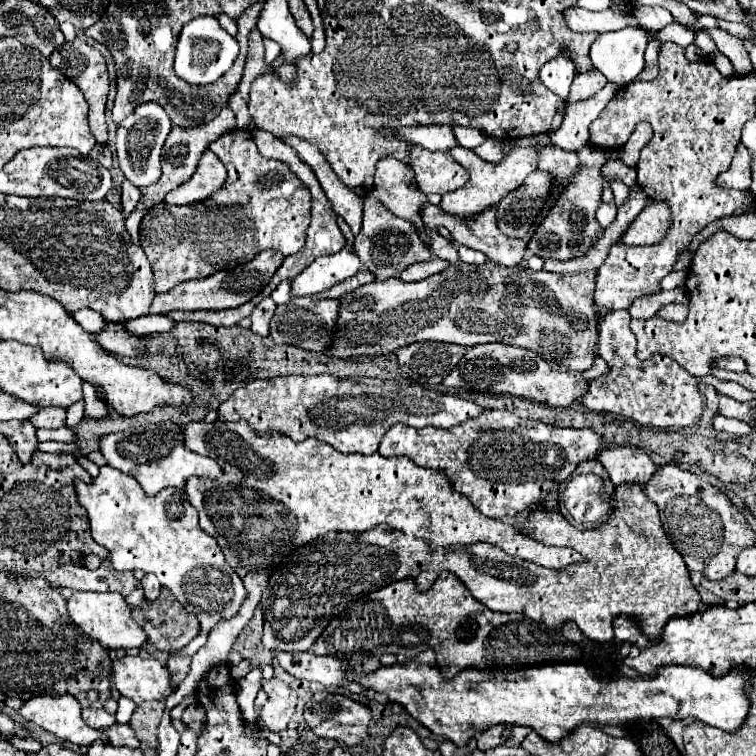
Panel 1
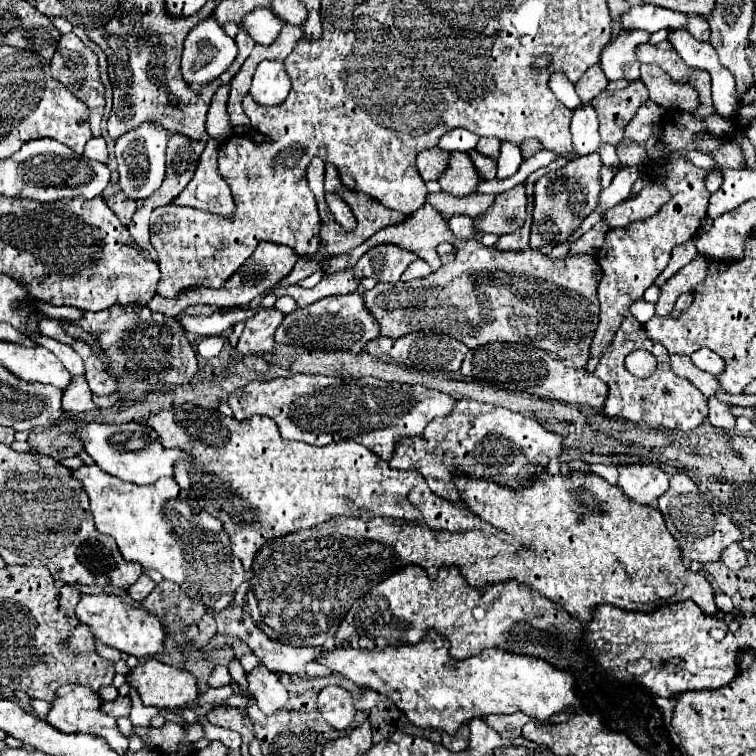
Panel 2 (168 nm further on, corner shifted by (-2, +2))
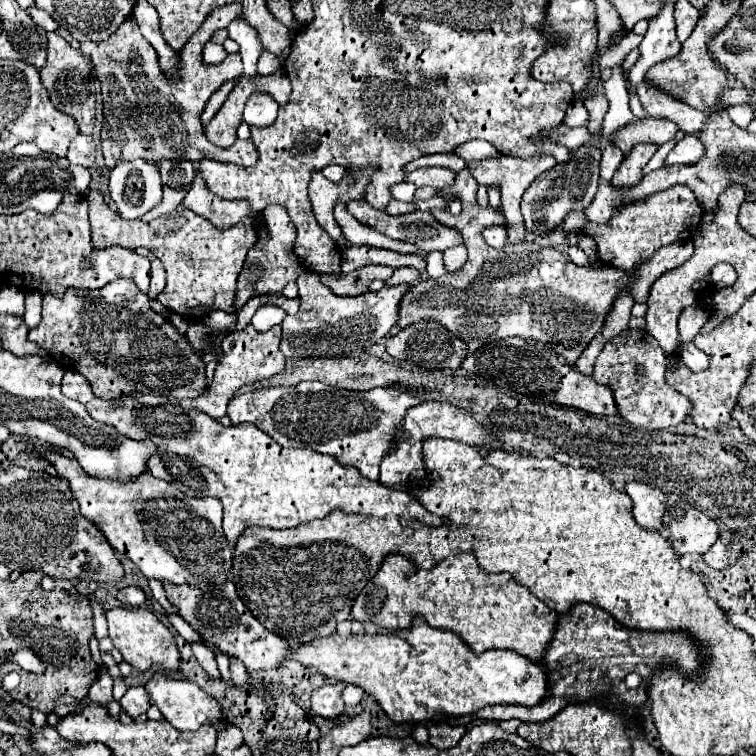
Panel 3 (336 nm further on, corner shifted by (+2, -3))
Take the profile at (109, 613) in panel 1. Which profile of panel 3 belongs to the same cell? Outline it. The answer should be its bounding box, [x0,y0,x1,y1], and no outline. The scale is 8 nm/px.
[105,608,179,670]

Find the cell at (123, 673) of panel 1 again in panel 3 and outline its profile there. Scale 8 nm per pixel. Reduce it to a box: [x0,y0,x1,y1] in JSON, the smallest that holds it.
[143,672,223,730]

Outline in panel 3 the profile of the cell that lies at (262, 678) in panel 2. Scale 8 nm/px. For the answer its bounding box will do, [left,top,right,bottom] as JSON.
[231,658,251,690]

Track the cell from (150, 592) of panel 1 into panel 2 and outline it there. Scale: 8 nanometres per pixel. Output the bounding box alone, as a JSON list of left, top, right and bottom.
[127,573,155,601]

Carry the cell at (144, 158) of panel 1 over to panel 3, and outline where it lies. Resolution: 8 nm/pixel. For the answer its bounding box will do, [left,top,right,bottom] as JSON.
[109,160,161,220]

